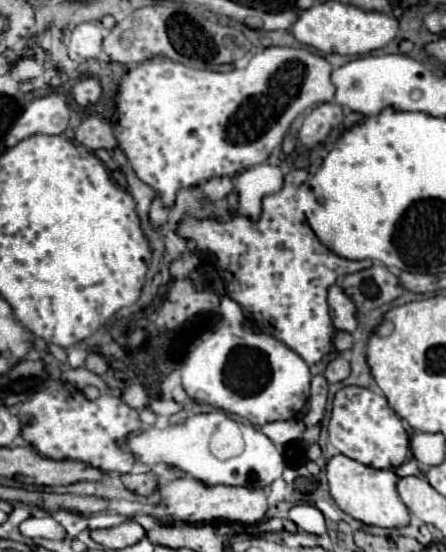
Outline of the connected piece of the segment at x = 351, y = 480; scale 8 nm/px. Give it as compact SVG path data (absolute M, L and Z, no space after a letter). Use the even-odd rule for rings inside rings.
M334 455L326 463L328 491L336 505L350 517L376 527L404 527L410 521L406 505L400 501L396 491L396 473L392 469L374 469L362 465L346 455Z

